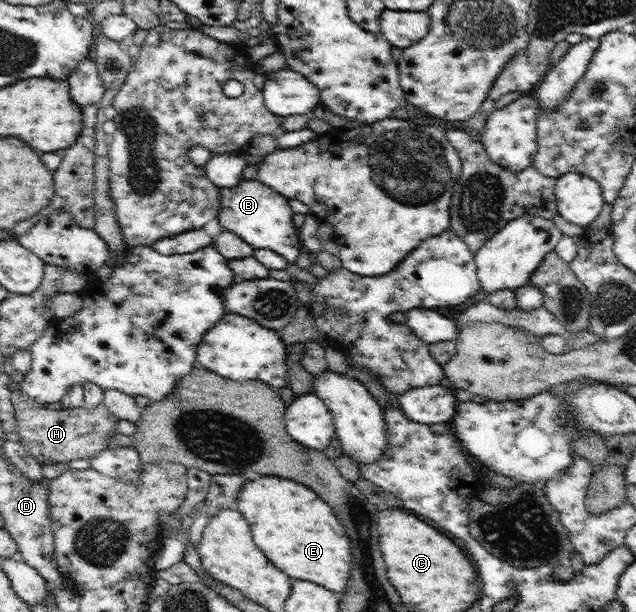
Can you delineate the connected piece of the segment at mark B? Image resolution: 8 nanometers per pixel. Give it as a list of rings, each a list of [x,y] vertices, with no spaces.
[[[243,180],[233,188],[220,188],[221,199],[218,210],[219,226],[235,232],[255,249],[271,249],[283,256],[290,264],[296,263],[303,250],[298,228],[294,226],[288,198],[259,180]]]

